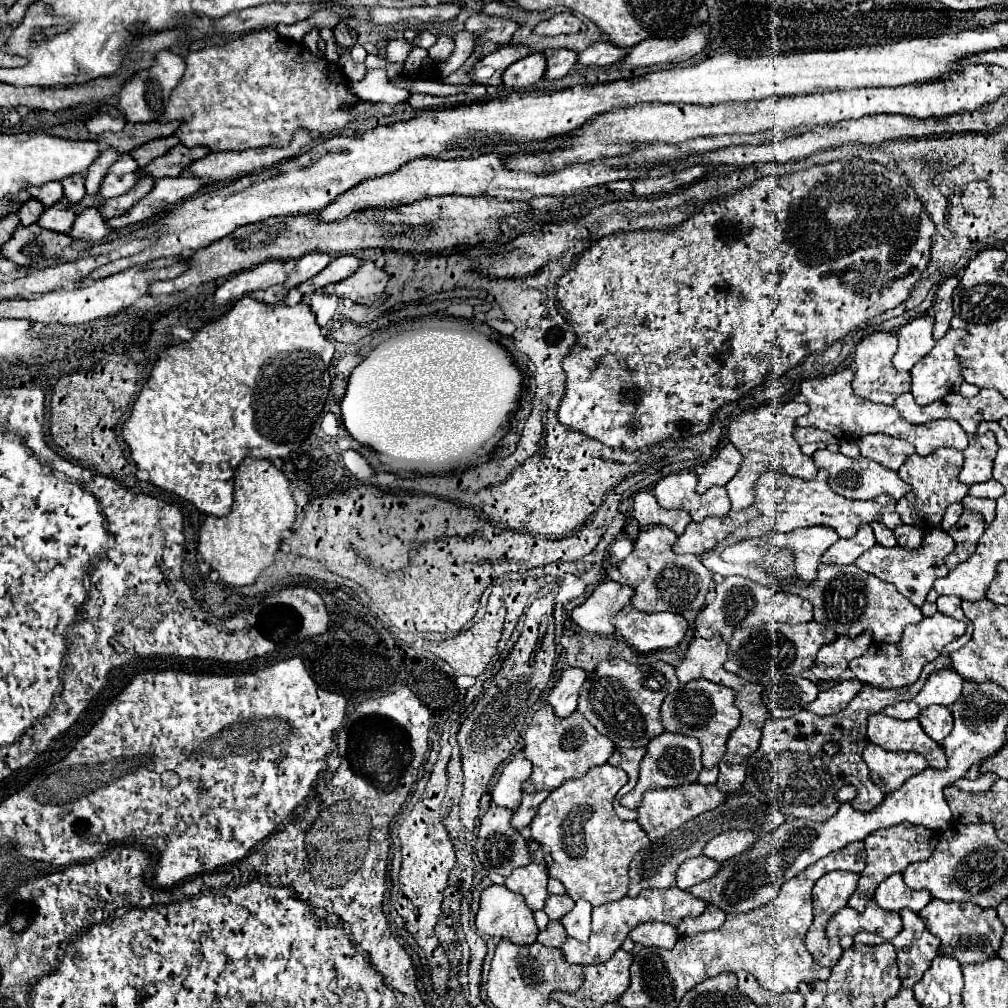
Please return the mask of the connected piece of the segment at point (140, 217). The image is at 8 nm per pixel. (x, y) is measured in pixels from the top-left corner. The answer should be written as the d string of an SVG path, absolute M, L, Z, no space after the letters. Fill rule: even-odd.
M181 174L177 178L159 178L155 180L155 190L151 190L151 194L147 194L147 198L143 198L143 202L135 206L135 210L129 210L121 216L121 226L145 222L147 218L157 216L159 210L165 210L175 202L187 200L201 188L201 180L191 174Z

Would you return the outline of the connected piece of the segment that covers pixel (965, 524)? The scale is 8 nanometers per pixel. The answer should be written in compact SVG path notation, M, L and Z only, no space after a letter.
M961 514L957 524L951 526L951 530L949 530L949 534L957 546L945 558L945 566L949 570L953 570L957 564L965 562L975 552L977 542L983 536L983 532L985 532L985 526L983 526L983 522L979 522L979 518L975 518L975 514Z

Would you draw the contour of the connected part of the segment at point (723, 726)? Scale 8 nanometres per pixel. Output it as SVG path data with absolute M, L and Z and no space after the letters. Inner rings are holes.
M693 680L679 692L669 694L661 706L661 718L667 732L693 736L703 748L703 768L717 766L719 758L725 754L725 742L729 734L739 726L741 712L733 702L733 690L709 680Z

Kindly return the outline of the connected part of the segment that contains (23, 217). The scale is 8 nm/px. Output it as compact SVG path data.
M31 198L31 200L27 200L21 206L21 210L17 214L19 214L19 220L21 220L23 226L31 226L31 224L35 224L39 220L39 216L43 214L43 210L45 210L45 206L39 204L39 200Z

